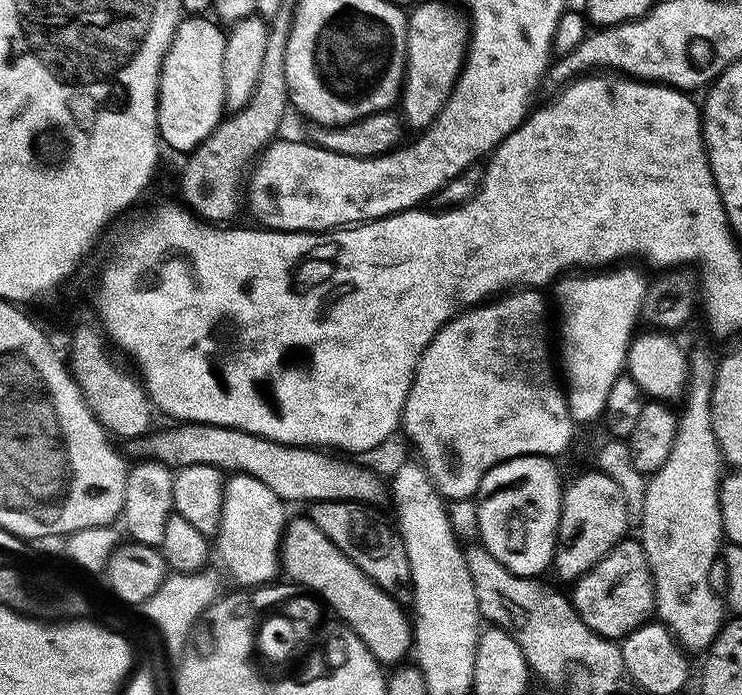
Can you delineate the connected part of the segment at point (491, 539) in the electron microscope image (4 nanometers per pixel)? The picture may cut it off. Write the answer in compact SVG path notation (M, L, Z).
M519 456L491 468L480 479L476 504L476 524L480 527L479 543L502 566L519 576L539 577L540 572L552 568L552 555L556 549L556 531L560 525L560 498L562 479L556 473L551 459L546 456Z

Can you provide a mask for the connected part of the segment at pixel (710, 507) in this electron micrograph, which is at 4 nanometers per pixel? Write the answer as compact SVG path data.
M696 348L693 352L687 353L688 357L688 382L686 385L686 395L683 397L682 405L684 404L684 413L681 411L678 416L676 425L676 437L674 438L674 450L670 450L670 458L666 458L662 470L651 473L647 477L648 485L644 488L644 513L640 516L640 533L638 539L643 544L646 550L646 558L648 565L652 571L652 582L656 585L656 607L655 615L658 617L659 623L667 626L668 629L676 635L676 641L686 649L689 653L703 653L714 642L714 638L720 633L720 629L726 623L726 604L723 599L716 597L716 592L712 589L712 584L708 581L708 575L712 572L712 563L717 563L718 557L722 552L722 543L725 539L724 527L722 526L722 514L720 513L720 481L722 479L722 457L720 455L720 447L714 438L714 430L712 429L712 387L716 381L716 366L718 363L717 357L712 357L712 352L708 348Z

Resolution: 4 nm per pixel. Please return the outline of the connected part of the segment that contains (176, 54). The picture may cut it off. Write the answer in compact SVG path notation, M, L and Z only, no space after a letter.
M207 15L181 19L164 56L158 90L158 136L179 154L197 148L225 115L222 54L226 54L225 29Z

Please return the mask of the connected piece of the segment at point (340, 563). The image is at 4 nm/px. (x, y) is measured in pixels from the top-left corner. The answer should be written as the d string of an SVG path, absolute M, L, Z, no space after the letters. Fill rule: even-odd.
M307 515L300 516L297 520L289 519L285 523L284 539L280 541L280 566L283 575L288 575L285 577L291 583L315 594L338 619L344 621L348 629L364 643L366 650L374 654L381 666L400 666L407 661L404 660L407 656L409 659L412 652L412 622L405 605L403 608L400 605L403 603L397 597L391 596L389 592L379 588L369 576L362 574L362 570L358 570L358 566L354 566L354 562L350 562L350 558L346 558L346 554L342 554L342 550L338 550L338 546L334 546L334 542L330 542L330 538L326 538L326 534L322 534L322 530L318 530L316 523Z

